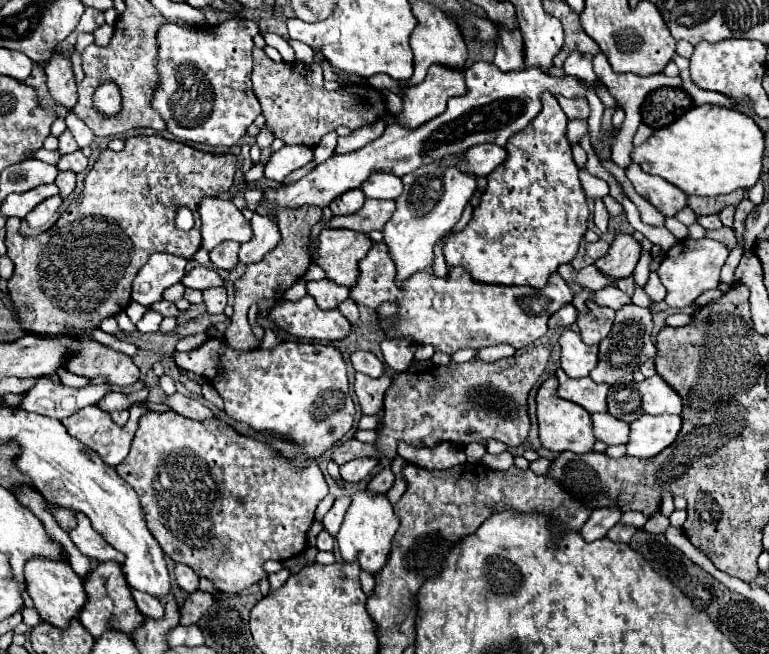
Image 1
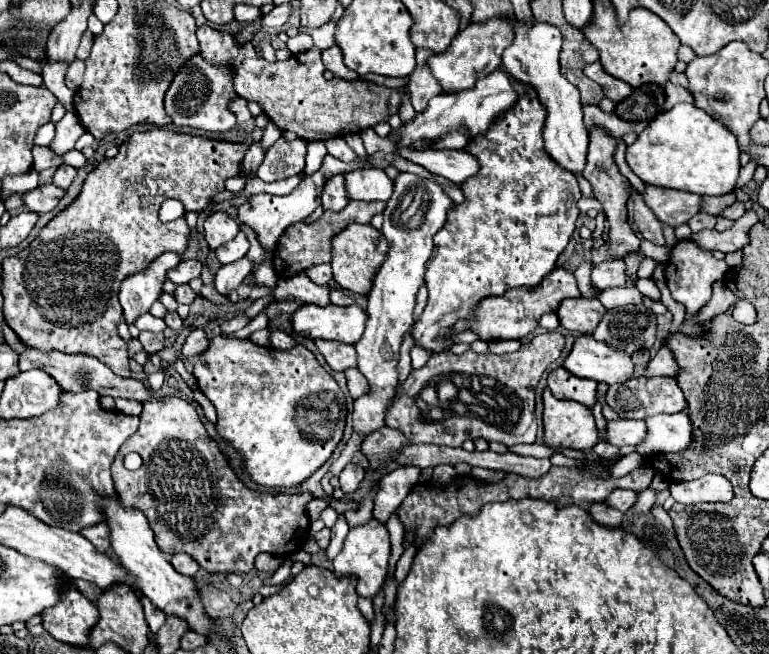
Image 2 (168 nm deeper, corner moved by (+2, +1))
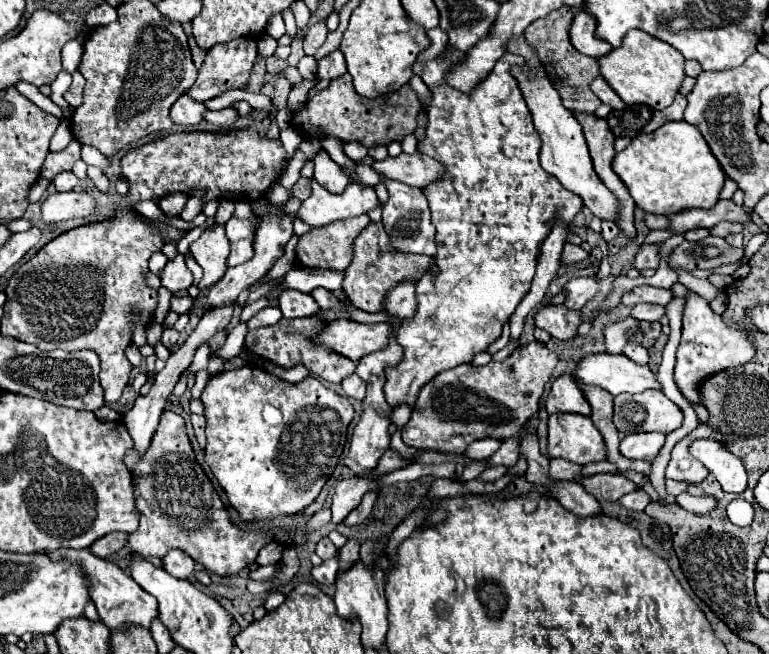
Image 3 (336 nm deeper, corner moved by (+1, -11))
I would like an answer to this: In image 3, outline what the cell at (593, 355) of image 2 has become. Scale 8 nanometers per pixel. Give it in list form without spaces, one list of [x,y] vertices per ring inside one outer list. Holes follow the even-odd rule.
[[[591,354],[577,364],[577,376],[587,384],[609,390],[613,396],[621,392],[639,394],[649,388],[661,390],[657,376],[647,364],[641,366],[623,354]]]

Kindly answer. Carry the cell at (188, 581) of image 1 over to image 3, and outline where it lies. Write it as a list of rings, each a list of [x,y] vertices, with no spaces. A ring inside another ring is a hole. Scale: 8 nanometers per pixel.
[[[173,548],[163,558],[163,568],[175,578],[189,578],[193,572],[193,560],[179,548]]]

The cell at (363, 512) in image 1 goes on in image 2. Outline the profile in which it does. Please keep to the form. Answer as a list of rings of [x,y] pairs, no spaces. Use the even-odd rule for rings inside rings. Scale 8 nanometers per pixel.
[[[372,518],[366,524],[350,528],[350,532],[348,532],[348,536],[344,540],[344,548],[334,558],[334,572],[338,572],[338,576],[354,574],[358,578],[356,592],[360,596],[374,598],[378,588],[384,584],[386,572],[388,572],[388,558],[390,558],[390,534],[388,534],[388,528],[386,528],[384,522]]]

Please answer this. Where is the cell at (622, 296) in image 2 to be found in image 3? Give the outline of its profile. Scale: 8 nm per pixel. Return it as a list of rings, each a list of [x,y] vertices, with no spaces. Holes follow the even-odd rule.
[[[637,304],[633,306],[633,312],[631,312],[633,318],[647,320],[647,322],[661,320],[663,314],[665,314],[665,306],[659,306],[659,304]]]

